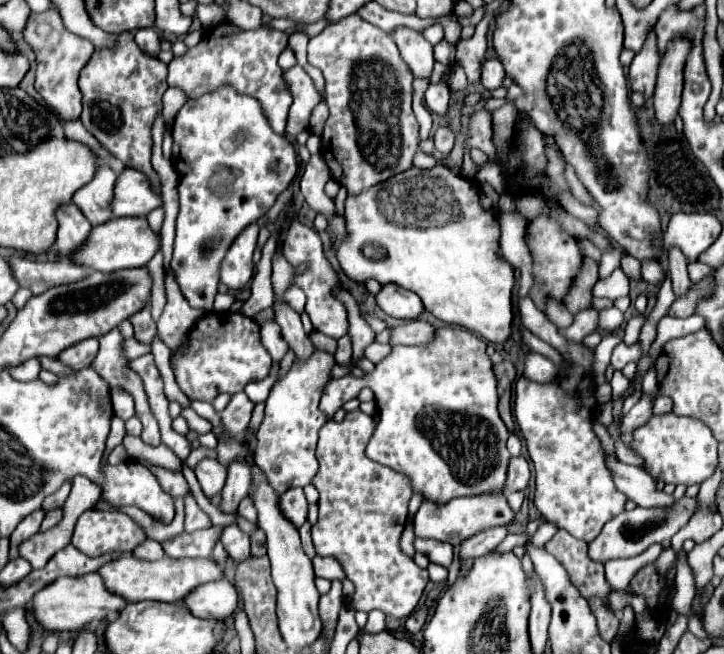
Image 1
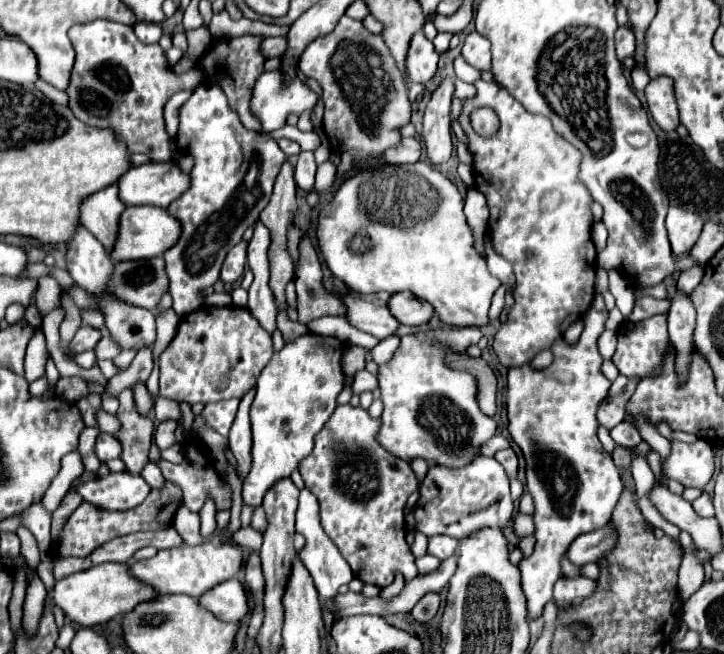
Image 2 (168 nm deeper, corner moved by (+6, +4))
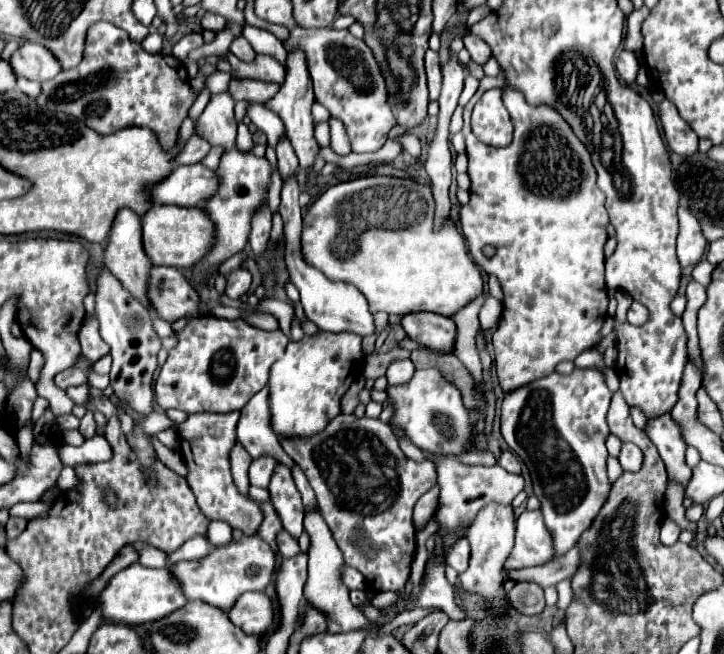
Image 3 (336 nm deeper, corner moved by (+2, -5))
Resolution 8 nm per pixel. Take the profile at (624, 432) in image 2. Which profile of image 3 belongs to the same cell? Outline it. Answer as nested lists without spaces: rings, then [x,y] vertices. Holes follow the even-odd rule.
[[[624,442],[618,460],[620,460],[622,468],[628,470],[628,472],[640,470],[640,466],[642,466],[642,450],[632,442]]]

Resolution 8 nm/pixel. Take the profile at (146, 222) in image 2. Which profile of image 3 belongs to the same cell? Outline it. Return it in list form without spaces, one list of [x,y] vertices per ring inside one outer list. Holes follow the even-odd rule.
[[[154,204],[140,220],[144,252],[156,266],[190,268],[192,264],[196,264],[196,258],[202,258],[208,252],[208,246],[212,246],[212,222],[200,208]]]

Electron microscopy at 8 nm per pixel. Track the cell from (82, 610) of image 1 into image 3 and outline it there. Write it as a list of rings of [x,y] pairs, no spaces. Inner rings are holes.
[[[138,562],[120,570],[98,596],[98,608],[100,608],[102,620],[120,622],[128,626],[164,618],[164,614],[172,614],[172,610],[178,610],[180,606],[184,606],[184,602],[186,598],[168,568],[160,568],[160,570],[144,568]]]

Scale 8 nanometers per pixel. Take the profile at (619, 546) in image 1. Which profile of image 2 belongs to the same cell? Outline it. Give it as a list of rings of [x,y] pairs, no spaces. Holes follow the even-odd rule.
[[[604,525],[602,529],[592,533],[584,533],[572,541],[568,549],[568,561],[572,561],[572,565],[576,567],[586,563],[596,563],[612,549],[614,541],[616,541],[616,533],[610,525]]]

